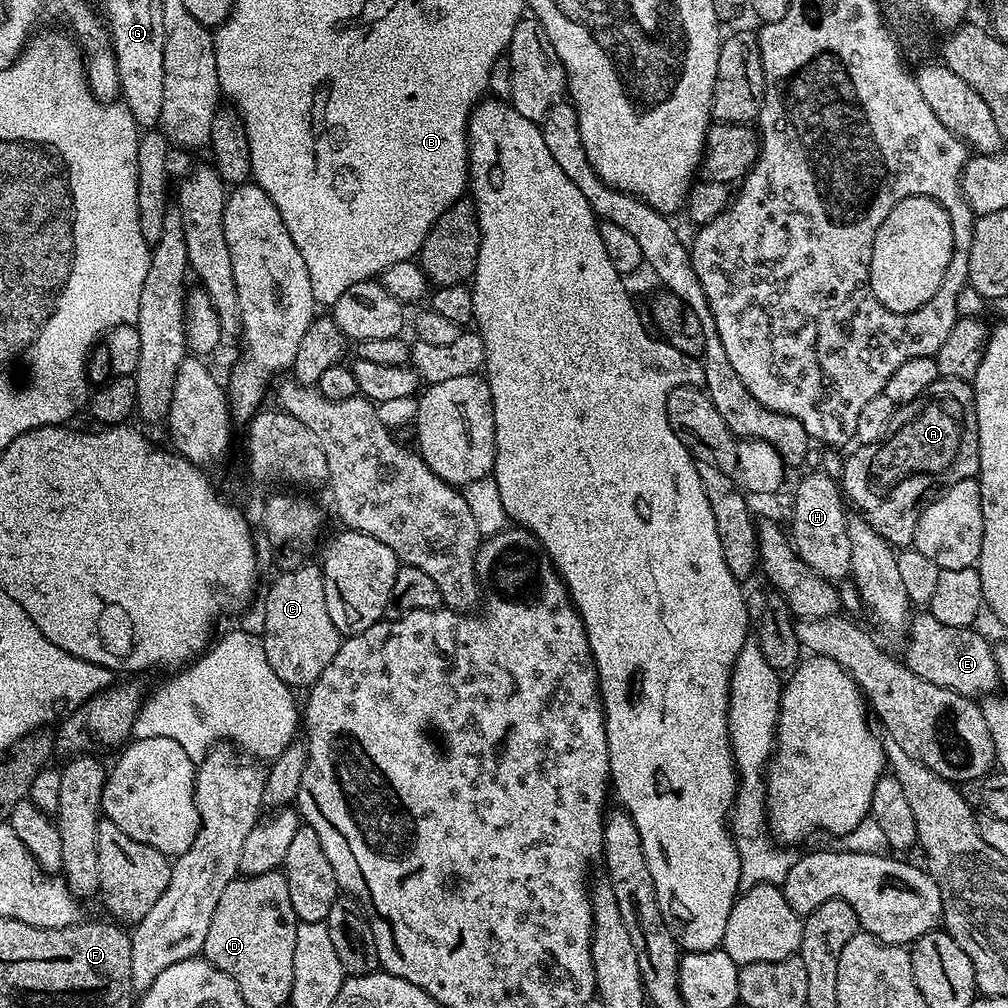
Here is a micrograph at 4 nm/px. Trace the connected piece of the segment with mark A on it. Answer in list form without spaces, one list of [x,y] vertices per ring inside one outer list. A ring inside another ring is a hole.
[[[941,378],[934,381],[927,390],[918,398],[911,400],[909,404],[897,407],[894,418],[888,427],[888,435],[879,444],[860,444],[857,452],[852,452],[842,464],[842,491],[847,503],[857,508],[857,513],[862,514],[863,519],[868,521],[872,529],[882,537],[887,544],[893,546],[908,546],[916,539],[918,530],[918,518],[924,513],[926,505],[931,504],[949,484],[957,484],[963,480],[973,479],[980,470],[980,451],[978,450],[978,418],[976,417],[976,393],[973,385],[966,380],[950,380]]]

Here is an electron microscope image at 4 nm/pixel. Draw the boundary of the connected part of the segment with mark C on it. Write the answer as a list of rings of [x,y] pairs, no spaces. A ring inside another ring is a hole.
[[[319,563],[304,564],[301,568],[292,568],[284,572],[268,588],[268,597],[264,600],[264,632],[262,639],[266,646],[266,659],[270,661],[270,667],[282,682],[286,682],[293,690],[307,689],[330,666],[334,654],[338,654],[342,637],[338,626],[330,618],[326,610],[326,582],[324,570]]]

